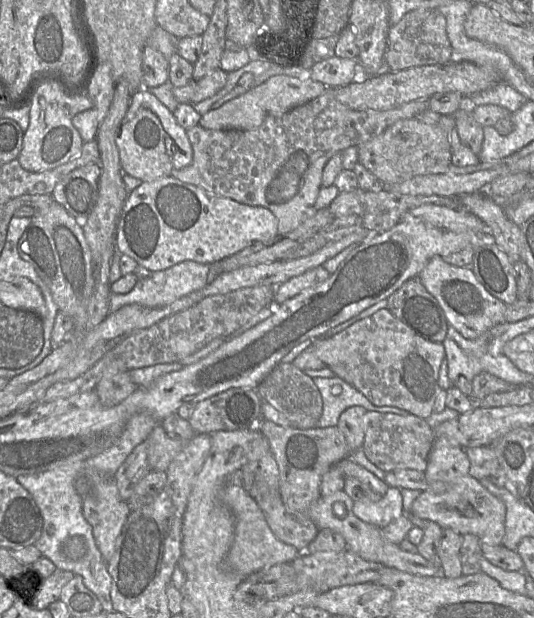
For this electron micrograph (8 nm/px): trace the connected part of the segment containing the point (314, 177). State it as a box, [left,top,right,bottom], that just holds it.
[171,88,428,235]

